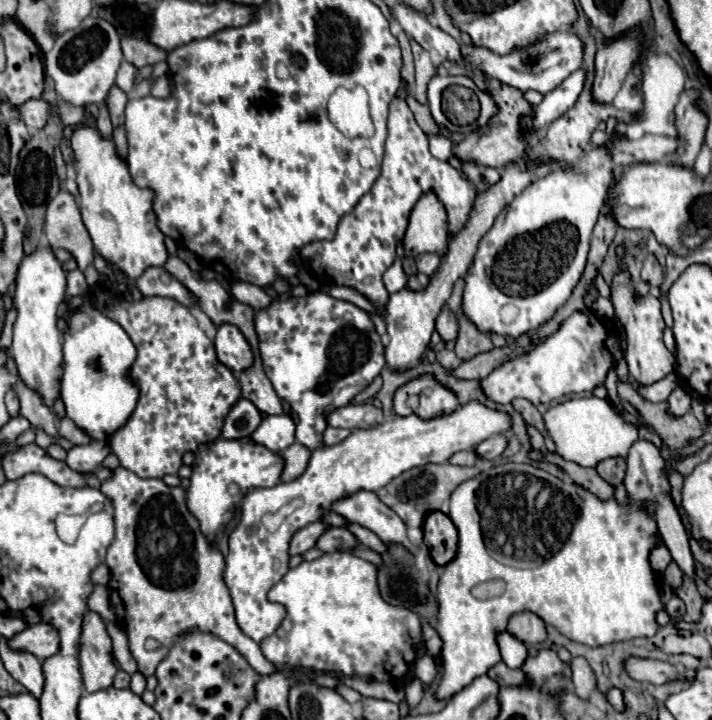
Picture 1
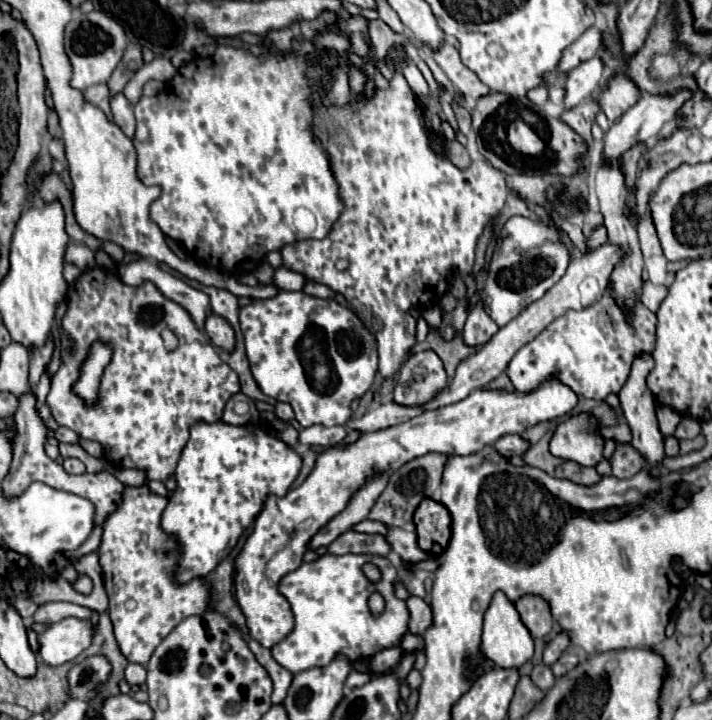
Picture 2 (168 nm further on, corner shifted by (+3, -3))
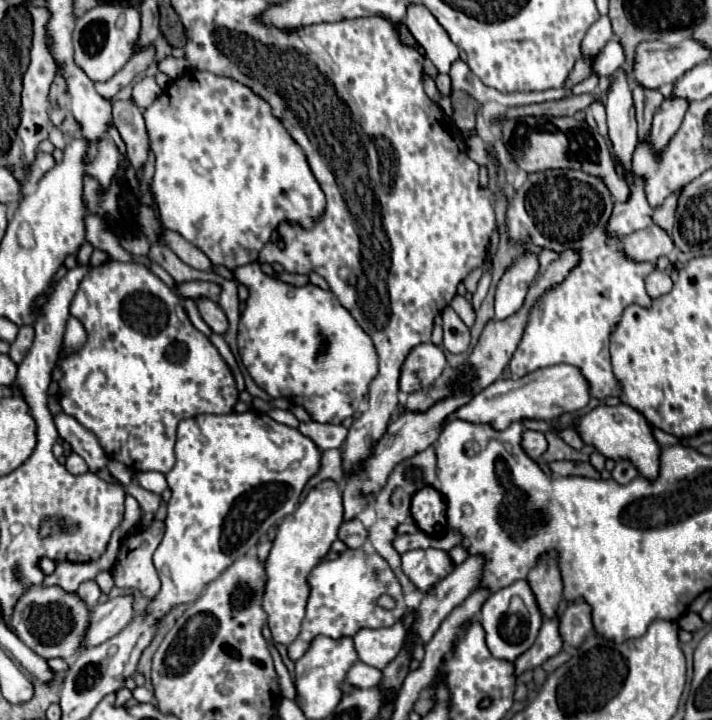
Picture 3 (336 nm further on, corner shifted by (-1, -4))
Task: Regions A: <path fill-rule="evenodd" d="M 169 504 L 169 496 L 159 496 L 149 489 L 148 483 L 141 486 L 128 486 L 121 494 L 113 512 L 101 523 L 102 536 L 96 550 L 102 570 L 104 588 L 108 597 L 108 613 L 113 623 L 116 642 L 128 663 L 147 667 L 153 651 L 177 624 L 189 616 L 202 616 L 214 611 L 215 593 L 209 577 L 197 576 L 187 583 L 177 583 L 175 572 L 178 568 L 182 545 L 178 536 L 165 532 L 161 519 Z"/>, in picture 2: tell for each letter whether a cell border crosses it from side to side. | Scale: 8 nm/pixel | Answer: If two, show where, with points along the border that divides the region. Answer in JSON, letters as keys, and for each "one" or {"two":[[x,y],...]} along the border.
{"A":"one"}

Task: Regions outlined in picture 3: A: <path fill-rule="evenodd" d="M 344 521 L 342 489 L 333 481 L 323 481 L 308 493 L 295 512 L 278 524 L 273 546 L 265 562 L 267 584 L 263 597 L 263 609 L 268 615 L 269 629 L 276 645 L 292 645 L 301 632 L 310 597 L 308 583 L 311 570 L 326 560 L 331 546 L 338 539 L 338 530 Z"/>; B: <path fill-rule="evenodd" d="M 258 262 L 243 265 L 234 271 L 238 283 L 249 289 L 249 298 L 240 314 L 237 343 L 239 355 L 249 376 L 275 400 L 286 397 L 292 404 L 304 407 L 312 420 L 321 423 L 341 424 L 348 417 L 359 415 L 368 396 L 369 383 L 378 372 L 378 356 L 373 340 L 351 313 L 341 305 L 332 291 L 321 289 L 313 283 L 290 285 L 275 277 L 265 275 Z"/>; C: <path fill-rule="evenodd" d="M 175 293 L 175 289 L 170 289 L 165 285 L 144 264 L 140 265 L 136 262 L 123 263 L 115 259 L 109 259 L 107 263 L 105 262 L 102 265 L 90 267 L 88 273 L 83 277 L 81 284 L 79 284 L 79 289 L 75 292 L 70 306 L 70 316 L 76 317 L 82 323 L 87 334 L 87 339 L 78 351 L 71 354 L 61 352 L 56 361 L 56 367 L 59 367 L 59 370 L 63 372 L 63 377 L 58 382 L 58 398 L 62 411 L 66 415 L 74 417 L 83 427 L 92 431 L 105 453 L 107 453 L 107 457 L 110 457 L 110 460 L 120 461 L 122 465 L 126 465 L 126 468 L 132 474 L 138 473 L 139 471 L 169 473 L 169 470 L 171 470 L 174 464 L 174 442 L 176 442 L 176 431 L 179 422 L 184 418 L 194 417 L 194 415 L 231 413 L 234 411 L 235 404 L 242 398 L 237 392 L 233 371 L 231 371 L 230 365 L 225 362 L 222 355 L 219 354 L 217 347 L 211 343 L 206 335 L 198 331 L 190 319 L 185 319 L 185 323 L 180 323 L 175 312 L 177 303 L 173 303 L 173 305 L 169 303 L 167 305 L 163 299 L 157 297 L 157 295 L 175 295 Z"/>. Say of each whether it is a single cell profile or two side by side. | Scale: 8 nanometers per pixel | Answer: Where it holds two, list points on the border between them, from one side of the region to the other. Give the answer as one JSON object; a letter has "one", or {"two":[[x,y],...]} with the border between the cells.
{"A":"one","B":"one","C":"one"}

